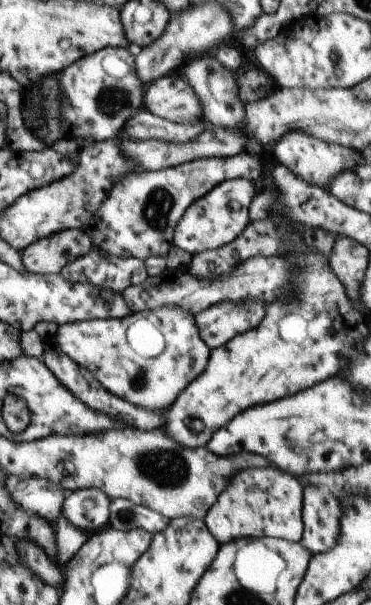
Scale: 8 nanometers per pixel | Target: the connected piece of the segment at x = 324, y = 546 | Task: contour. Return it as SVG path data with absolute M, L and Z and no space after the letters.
M303 486L303 491L303 536L300 543L310 555L328 553L340 539L341 503L324 486Z

